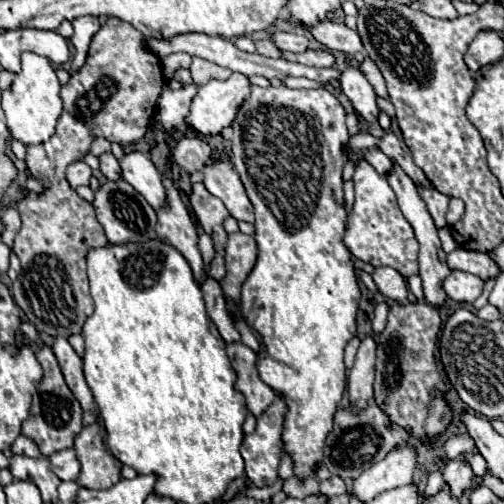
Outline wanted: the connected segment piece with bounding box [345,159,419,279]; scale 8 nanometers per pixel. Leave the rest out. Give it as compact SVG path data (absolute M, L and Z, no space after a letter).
M361 159L357 163L353 183L355 183L355 203L349 215L349 229L345 233L345 245L349 247L349 251L357 259L371 263L373 267L389 265L397 269L405 279L417 275L419 243L415 239L413 227L403 217L387 179L379 175L375 167L371 167L365 159Z

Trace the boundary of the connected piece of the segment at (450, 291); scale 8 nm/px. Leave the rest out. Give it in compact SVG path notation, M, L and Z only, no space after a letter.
M451 271L451 275L443 281L443 289L451 301L473 303L483 291L483 281L465 271Z

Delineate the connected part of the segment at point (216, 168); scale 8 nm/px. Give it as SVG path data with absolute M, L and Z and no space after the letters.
M217 151L211 153L213 163L201 169L205 189L223 201L227 211L237 221L253 223L253 205L245 193L245 187L239 179L239 173L233 169L233 163L227 157L221 157Z

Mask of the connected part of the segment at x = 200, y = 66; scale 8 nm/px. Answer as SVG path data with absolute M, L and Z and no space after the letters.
M193 57L189 71L191 71L195 85L199 85L199 87L205 85L207 81L211 81L211 79L229 79L231 77L231 71L227 71L225 67L219 67L215 63L199 59L199 57Z

